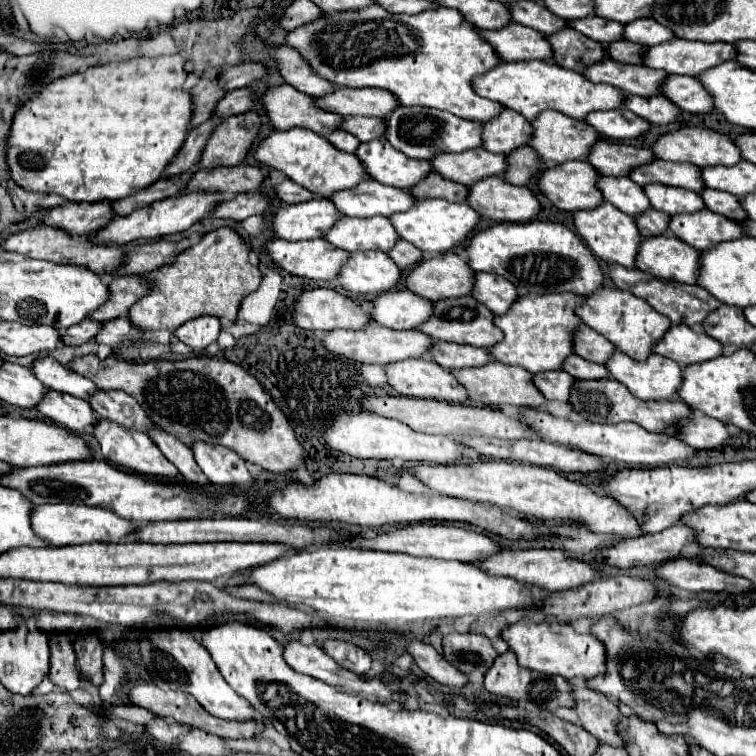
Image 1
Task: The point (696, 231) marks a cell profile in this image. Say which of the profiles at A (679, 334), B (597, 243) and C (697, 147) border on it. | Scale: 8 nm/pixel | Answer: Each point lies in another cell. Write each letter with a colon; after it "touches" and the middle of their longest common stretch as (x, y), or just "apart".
A: apart
B: apart
C: apart

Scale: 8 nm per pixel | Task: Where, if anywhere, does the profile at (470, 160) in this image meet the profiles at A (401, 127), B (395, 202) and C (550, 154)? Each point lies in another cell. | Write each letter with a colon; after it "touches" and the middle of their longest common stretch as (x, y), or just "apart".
A: touches (455, 152)
B: apart
C: apart

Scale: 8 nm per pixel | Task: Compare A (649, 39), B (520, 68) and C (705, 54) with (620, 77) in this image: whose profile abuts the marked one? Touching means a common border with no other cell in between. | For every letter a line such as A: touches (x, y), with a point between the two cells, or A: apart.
A: apart
B: touches (602, 82)
C: touches (654, 68)

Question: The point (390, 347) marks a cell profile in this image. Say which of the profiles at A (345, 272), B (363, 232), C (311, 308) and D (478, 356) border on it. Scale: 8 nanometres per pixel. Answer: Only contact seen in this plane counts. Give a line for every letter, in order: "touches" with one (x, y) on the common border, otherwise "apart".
A: apart
B: apart
C: touches (348, 328)
D: touches (429, 346)

